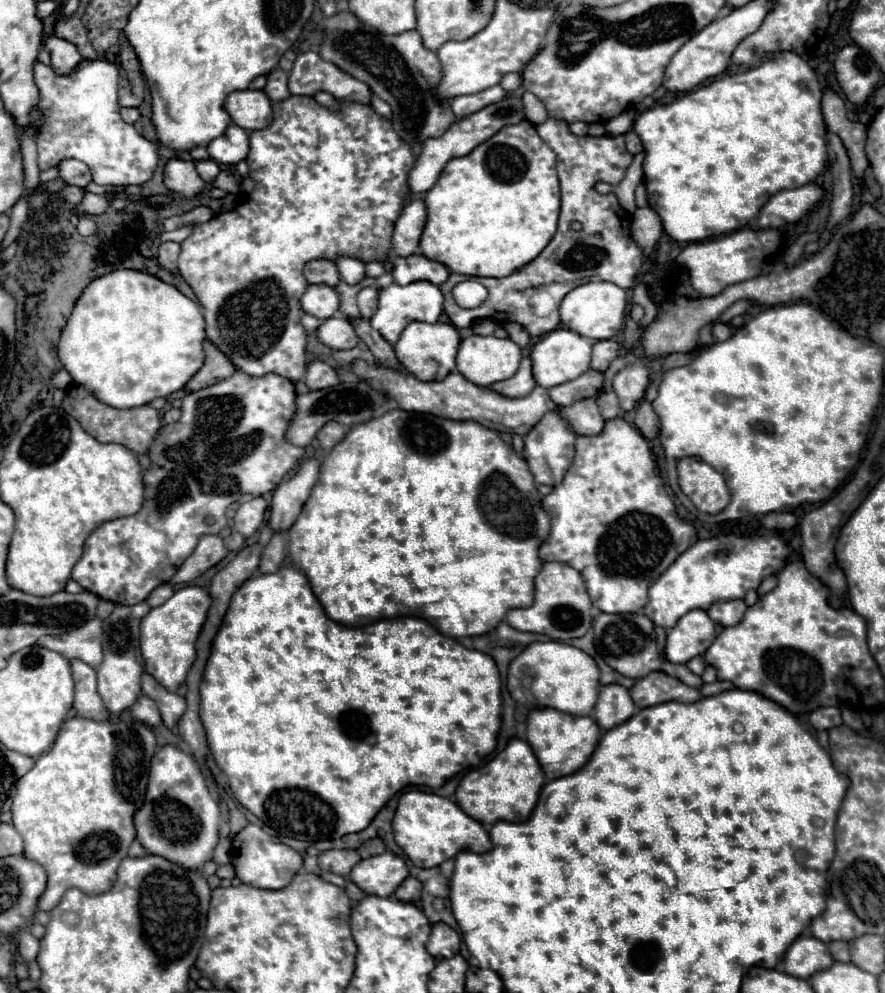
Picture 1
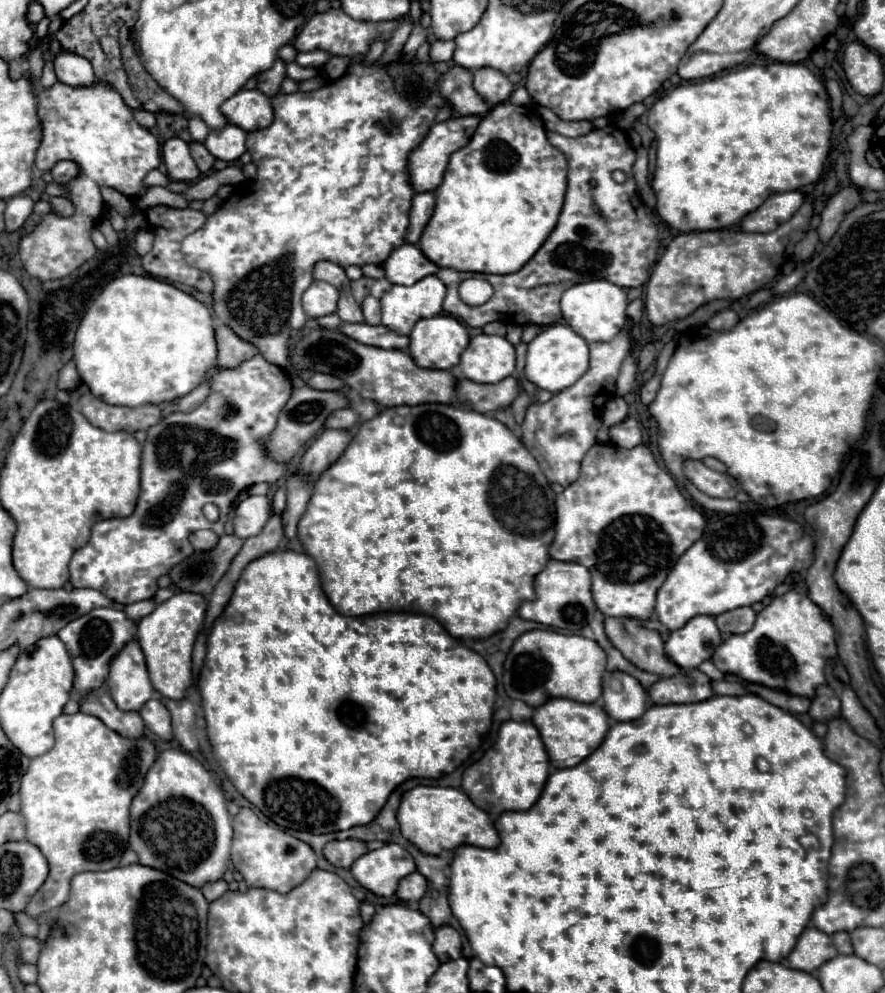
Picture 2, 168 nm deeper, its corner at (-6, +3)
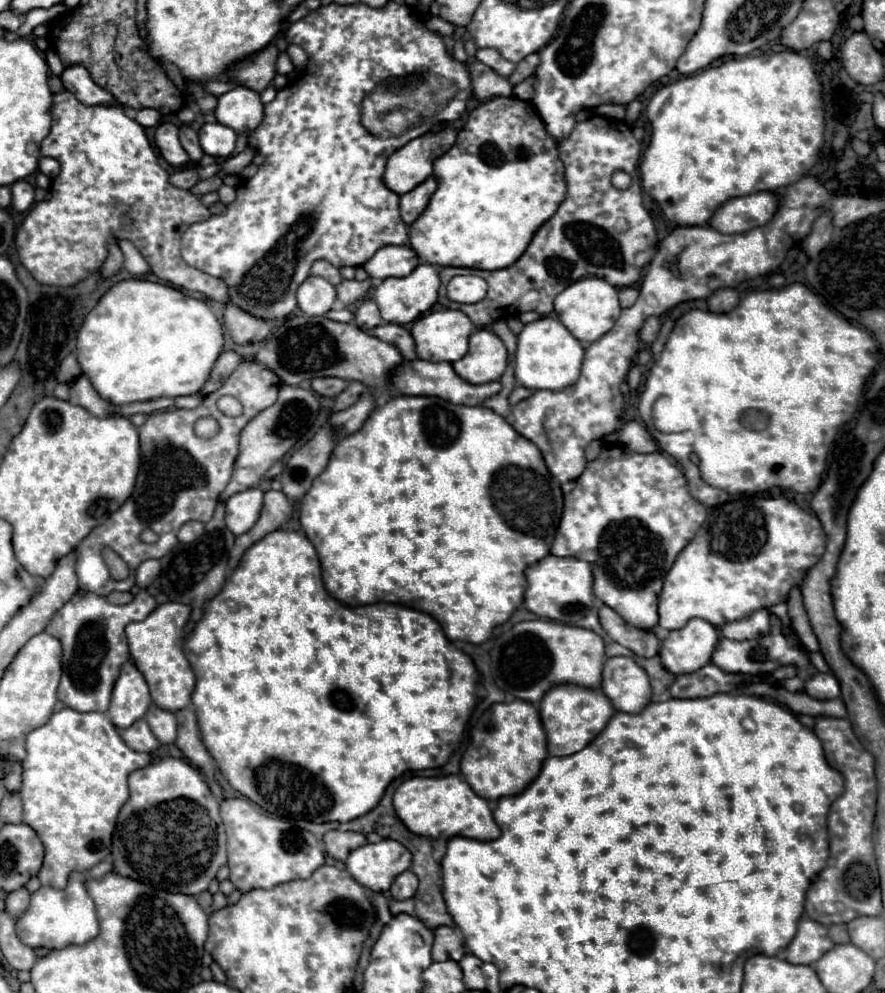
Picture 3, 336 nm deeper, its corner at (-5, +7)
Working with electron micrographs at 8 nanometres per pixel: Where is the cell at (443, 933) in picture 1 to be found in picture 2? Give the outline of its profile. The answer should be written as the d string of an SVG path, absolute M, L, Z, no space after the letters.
M448 925L438 927L432 949L442 963L450 961L450 959L458 959L458 957L462 957L462 937L456 929L452 929Z

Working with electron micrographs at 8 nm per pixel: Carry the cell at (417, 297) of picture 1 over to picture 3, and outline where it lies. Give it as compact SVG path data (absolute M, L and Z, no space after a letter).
M421 263L411 275L407 277L389 277L385 279L379 287L375 287L375 303L379 307L379 313L385 321L389 323L397 323L397 325L407 325L411 321L415 321L419 315L423 315L425 311L429 311L435 301L437 301L437 291L439 291L439 273L437 267Z

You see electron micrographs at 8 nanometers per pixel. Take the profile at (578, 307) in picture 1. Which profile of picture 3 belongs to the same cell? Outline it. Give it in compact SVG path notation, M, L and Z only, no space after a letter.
M587 277L581 281L575 281L569 285L563 293L555 297L555 313L559 315L561 323L579 339L585 343L597 341L601 335L605 335L617 321L621 313L619 305L619 291L611 283L599 277Z

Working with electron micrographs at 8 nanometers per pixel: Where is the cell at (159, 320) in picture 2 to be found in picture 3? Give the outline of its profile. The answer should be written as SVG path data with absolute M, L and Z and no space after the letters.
M125 279L115 283L87 313L77 333L77 361L97 393L113 403L127 405L133 401L151 401L161 397L195 395L209 377L209 371L223 349L223 327L213 311L199 299L179 289L143 279Z

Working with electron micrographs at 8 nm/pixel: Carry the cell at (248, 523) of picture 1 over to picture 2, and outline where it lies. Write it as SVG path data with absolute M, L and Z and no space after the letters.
M250 495L244 501L236 505L236 517L234 517L234 535L248 539L262 531L268 517L272 515L268 497L262 495Z

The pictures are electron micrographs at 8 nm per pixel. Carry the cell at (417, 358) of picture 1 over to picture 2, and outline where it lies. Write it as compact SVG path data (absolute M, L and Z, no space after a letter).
M450 315L420 319L410 331L410 355L420 367L452 369L460 363L470 337L468 329Z

